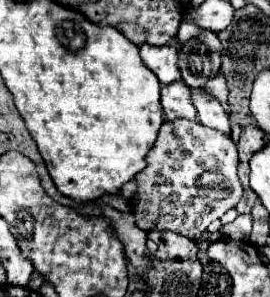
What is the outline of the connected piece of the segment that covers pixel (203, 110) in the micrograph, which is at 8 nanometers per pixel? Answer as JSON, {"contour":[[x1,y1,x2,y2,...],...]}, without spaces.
{"contour":[[194,90,190,94,190,98,192,98,192,104,198,112,198,122,200,124,204,124,208,128,214,128,214,130,220,130,224,134,230,134,228,116,226,116,222,104,216,98,212,98,212,96,208,96,200,90]]}

